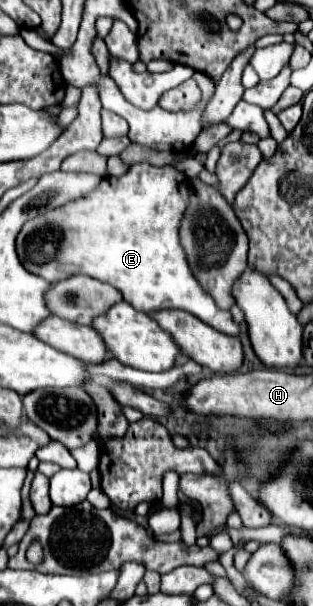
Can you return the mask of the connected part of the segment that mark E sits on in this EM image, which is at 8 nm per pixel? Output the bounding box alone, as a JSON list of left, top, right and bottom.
[16,161,240,335]

